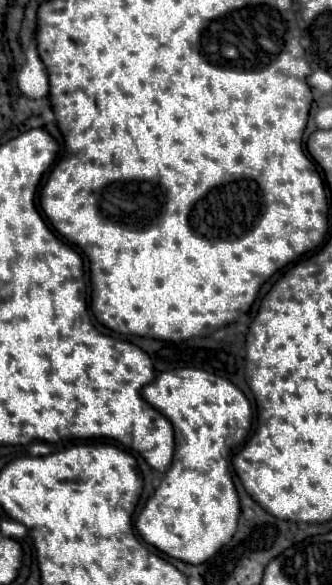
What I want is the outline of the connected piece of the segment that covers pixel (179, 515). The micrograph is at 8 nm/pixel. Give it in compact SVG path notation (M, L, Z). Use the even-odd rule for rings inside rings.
M185 367L177 371L165 371L155 377L153 383L145 385L141 389L141 397L157 409L161 415L165 415L173 429L175 429L175 455L169 471L165 473L161 485L157 487L155 495L147 501L143 511L135 519L135 529L141 535L141 539L161 553L199 565L211 559L237 531L237 519L239 519L239 499L235 485L229 475L227 457L233 447L243 443L243 439L249 433L251 427L251 405L247 397L241 393L239 387L235 387L231 381L217 377L213 373Z

